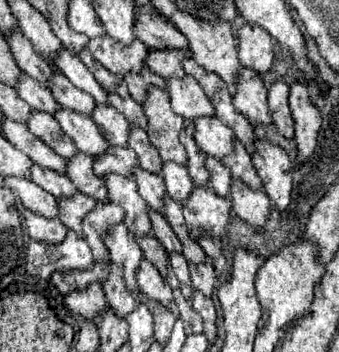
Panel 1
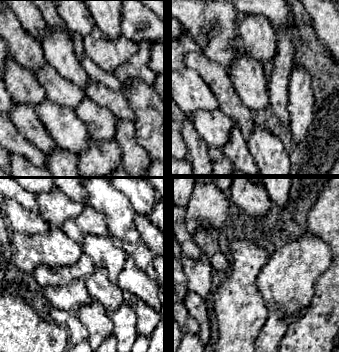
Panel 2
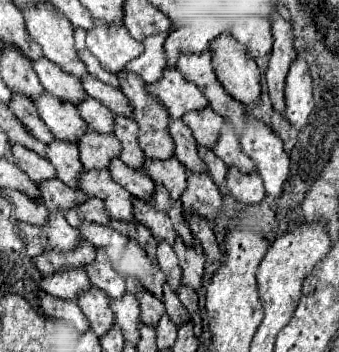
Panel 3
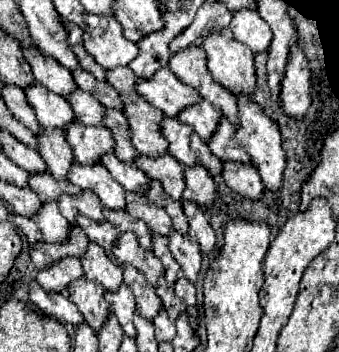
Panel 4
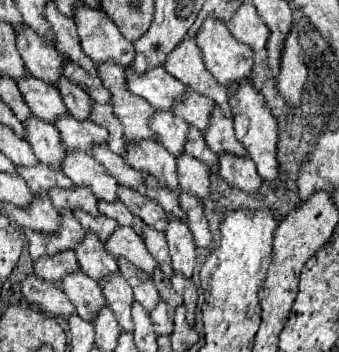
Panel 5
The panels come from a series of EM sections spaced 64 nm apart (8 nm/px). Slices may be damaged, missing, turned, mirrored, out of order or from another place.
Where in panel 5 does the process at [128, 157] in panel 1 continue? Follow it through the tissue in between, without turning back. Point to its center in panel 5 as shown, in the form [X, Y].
[78, 136]

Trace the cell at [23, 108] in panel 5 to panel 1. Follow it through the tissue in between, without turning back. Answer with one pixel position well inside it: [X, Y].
[45, 127]

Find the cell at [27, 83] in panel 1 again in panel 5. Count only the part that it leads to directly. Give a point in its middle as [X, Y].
[0, 38]

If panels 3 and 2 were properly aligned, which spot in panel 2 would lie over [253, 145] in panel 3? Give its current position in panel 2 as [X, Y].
[255, 141]

